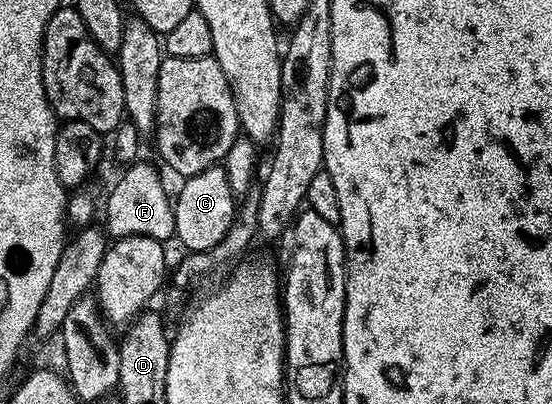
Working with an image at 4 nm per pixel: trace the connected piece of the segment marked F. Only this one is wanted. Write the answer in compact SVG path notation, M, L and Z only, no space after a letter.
M144 160L126 165L122 170L125 171L109 190L109 199L103 202L103 226L108 237L116 240L127 236L151 236L155 240L168 243L175 235L174 199L165 191L165 182L161 179L160 172Z

